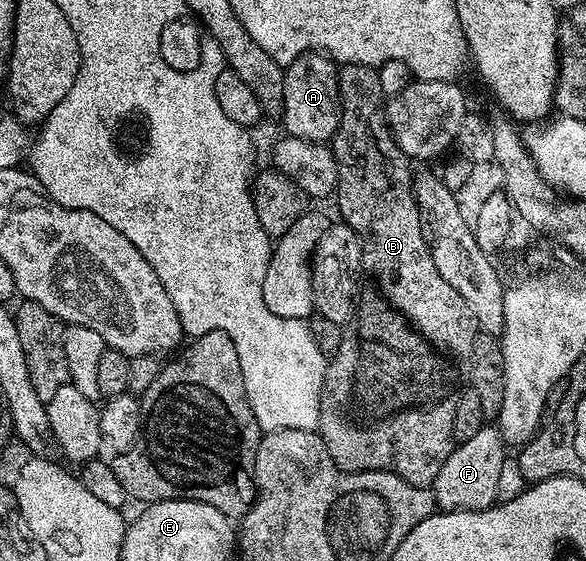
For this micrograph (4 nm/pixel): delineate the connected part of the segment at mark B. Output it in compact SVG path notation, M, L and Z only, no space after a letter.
M383 105L370 107L370 111L354 111L354 107L341 109L338 128L332 140L334 160L338 166L336 200L338 211L342 214L339 216L341 222L348 224L358 235L362 243L365 270L374 274L387 300L378 295L365 294L357 300L354 315L345 324L342 344L326 365L317 430L332 461L336 461L342 471L391 471L403 479L405 475L410 477L410 465L390 465L394 463L390 455L390 429L396 425L392 405L398 401L398 397L388 397L390 383L400 383L400 379L452 378L456 373L455 368L450 367L444 356L437 355L434 347L458 359L465 355L467 358L474 350L476 336L479 334L478 323L464 297L460 297L460 293L456 293L456 289L452 289L452 285L440 277L440 269L436 269L432 261L430 246L426 244L420 213L414 200L415 176L410 175L412 163L396 145L390 127L386 124Z

